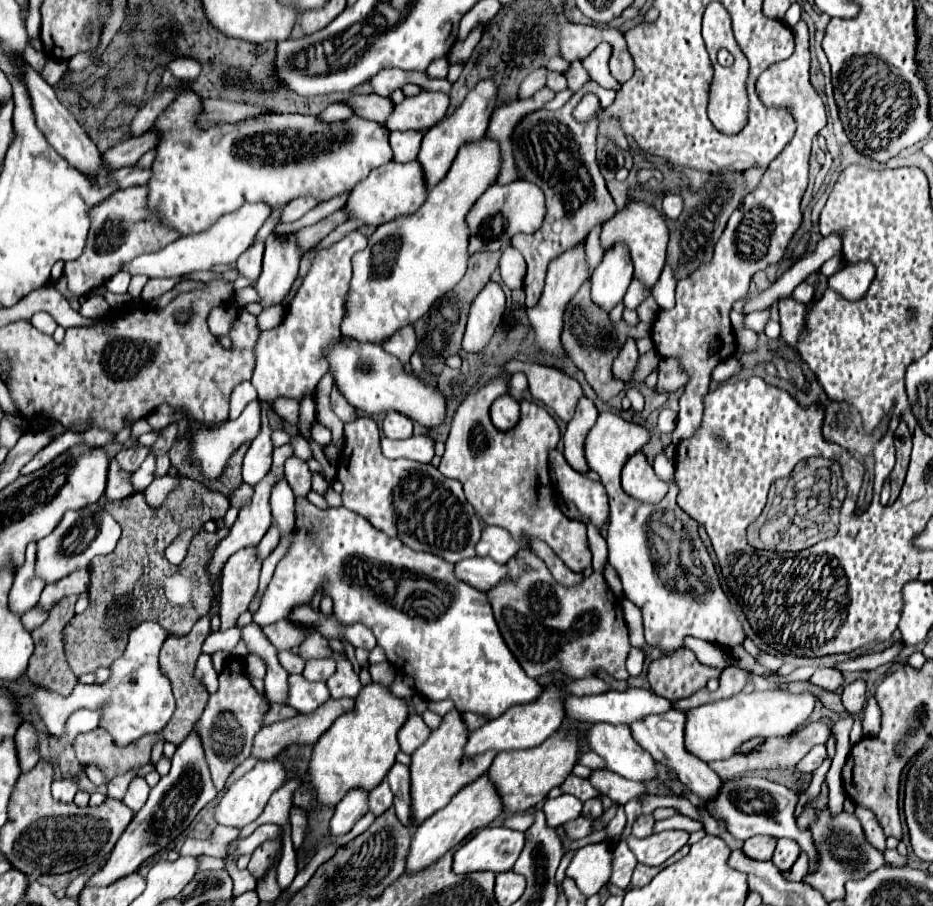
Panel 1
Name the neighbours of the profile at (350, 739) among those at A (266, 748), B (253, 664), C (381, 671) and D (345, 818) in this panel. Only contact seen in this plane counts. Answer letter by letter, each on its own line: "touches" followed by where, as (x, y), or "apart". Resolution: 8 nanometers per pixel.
A: touches (334, 721)
B: apart
C: touches (381, 683)
D: touches (350, 790)

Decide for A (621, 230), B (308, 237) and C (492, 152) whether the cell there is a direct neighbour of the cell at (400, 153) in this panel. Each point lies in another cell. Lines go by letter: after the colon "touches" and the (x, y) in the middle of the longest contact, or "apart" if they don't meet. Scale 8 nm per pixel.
A: apart
B: apart
C: apart

